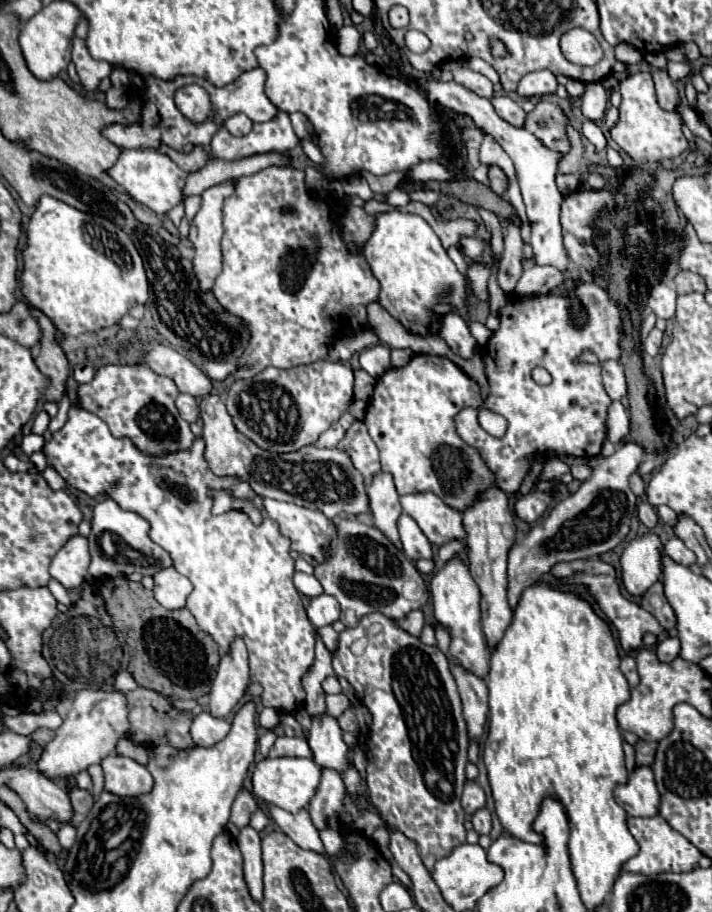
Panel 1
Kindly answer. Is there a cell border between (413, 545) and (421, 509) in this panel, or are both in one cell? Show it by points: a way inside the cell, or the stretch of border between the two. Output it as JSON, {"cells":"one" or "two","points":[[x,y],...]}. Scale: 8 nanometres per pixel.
{"cells":"two","points":[[403,512],[416,520],[422,533],[428,538],[431,546],[435,548]]}

